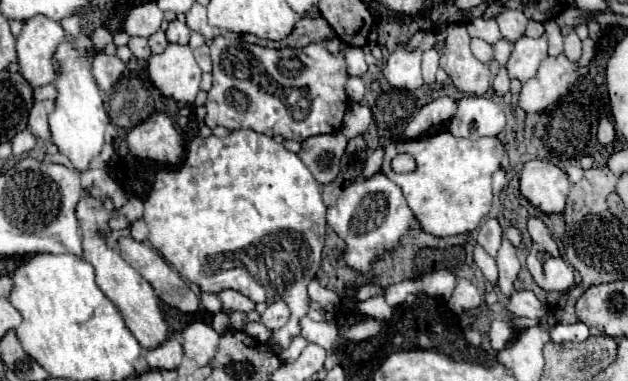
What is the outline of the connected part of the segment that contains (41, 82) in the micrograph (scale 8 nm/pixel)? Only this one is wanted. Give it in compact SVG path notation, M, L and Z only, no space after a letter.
M36 16L24 22L24 28L16 42L20 72L32 86L46 86L56 80L54 54L66 40L66 32L60 22Z

